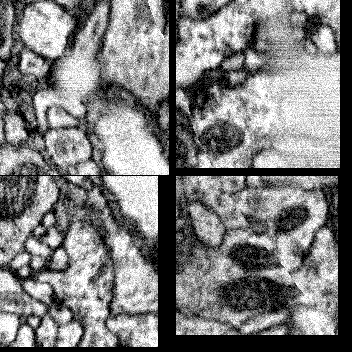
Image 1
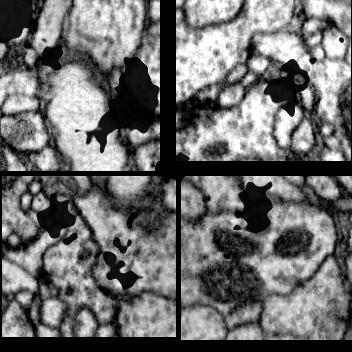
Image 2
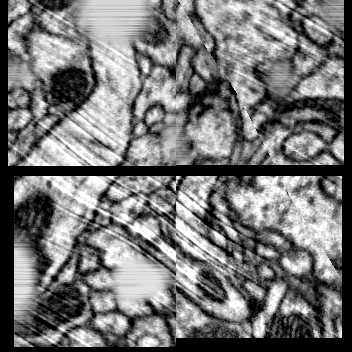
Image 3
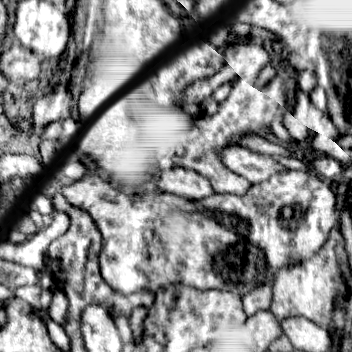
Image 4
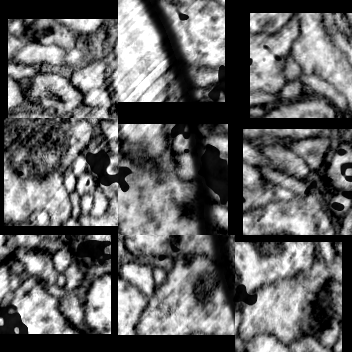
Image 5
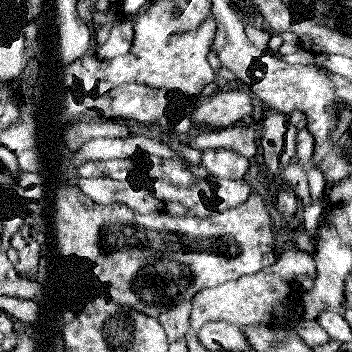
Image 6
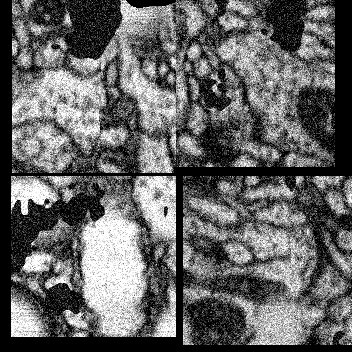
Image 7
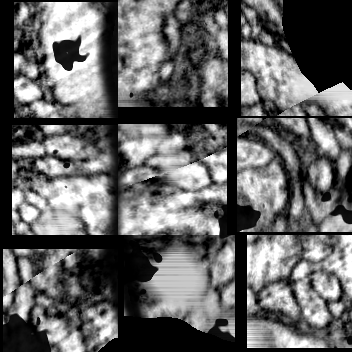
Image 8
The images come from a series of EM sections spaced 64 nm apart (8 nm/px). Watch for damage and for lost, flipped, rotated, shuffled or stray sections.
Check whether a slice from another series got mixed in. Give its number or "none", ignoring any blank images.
3

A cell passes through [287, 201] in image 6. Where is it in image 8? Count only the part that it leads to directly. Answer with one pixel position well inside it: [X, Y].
[321, 174]

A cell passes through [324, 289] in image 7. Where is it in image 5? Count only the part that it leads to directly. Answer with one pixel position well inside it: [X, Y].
[288, 307]

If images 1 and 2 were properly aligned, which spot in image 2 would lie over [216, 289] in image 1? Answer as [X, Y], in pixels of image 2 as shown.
[207, 280]

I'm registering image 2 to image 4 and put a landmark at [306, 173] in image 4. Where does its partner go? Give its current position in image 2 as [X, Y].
[306, 194]

